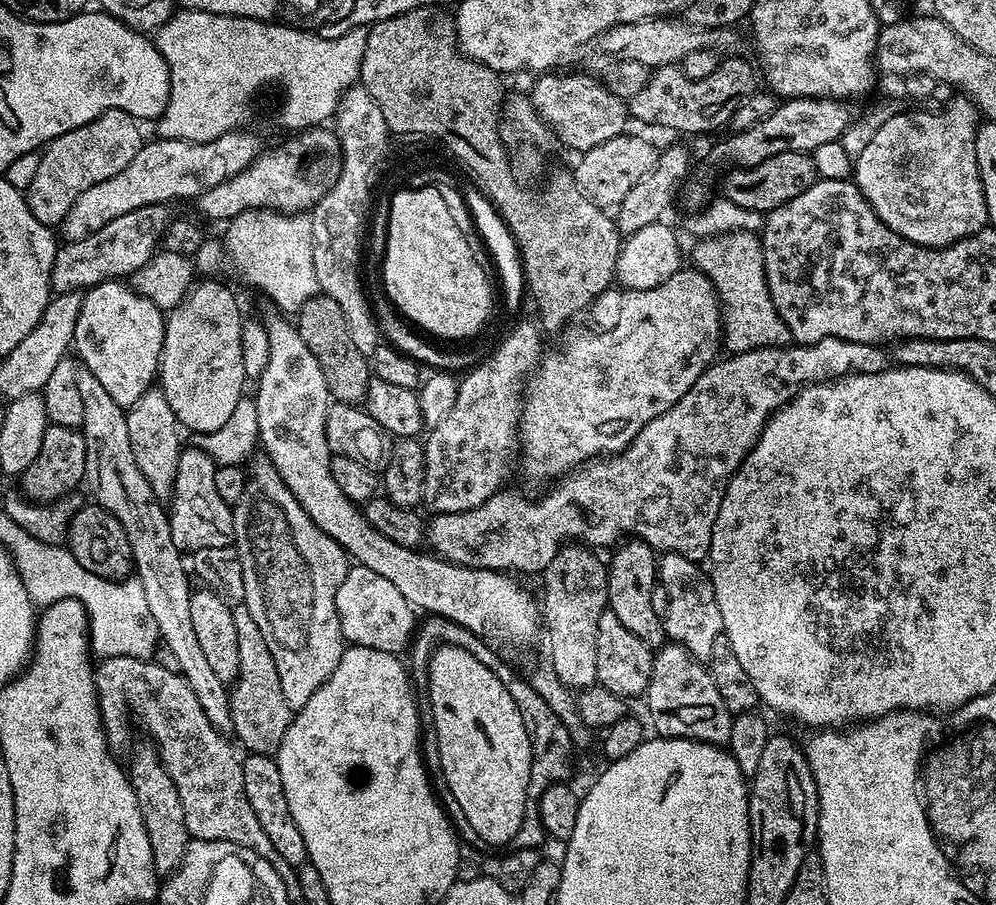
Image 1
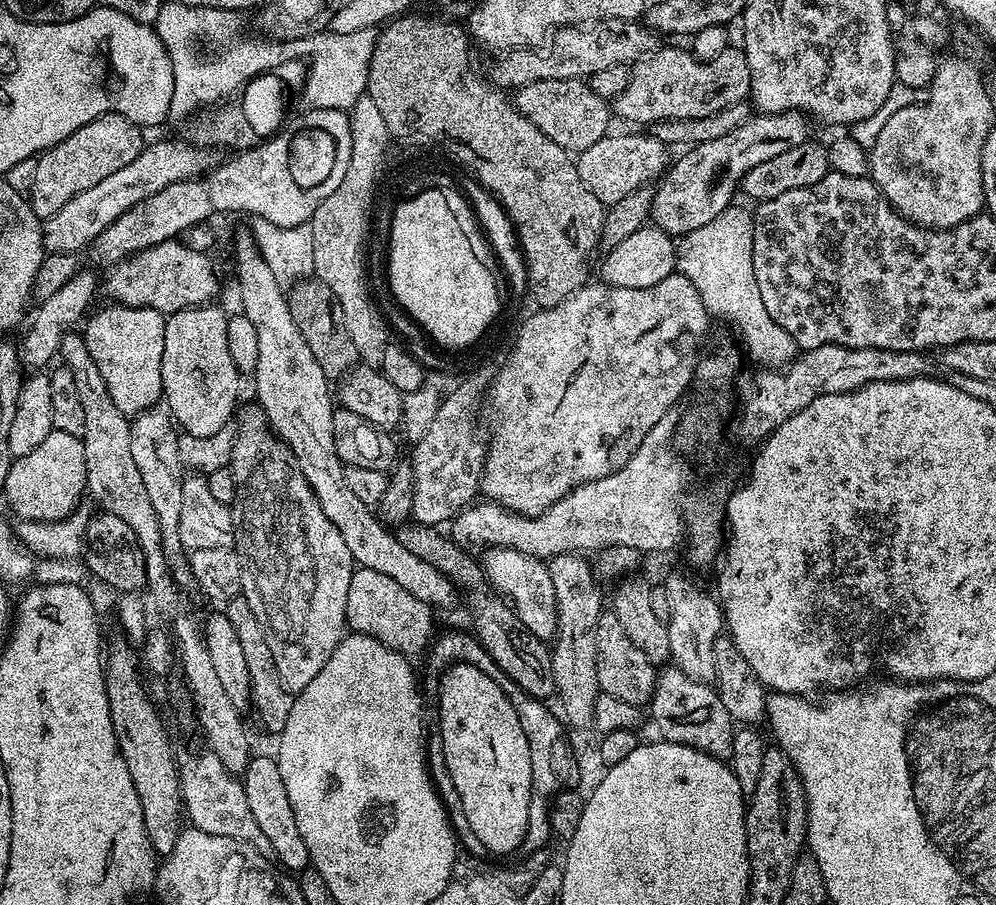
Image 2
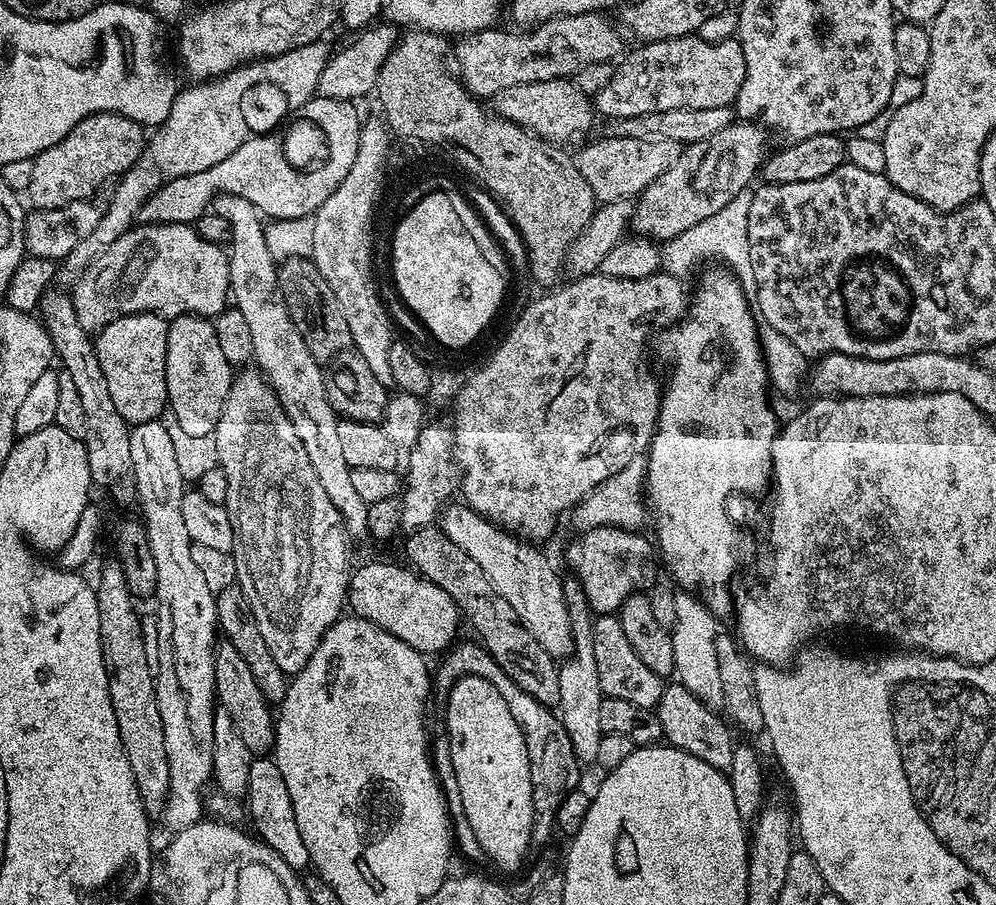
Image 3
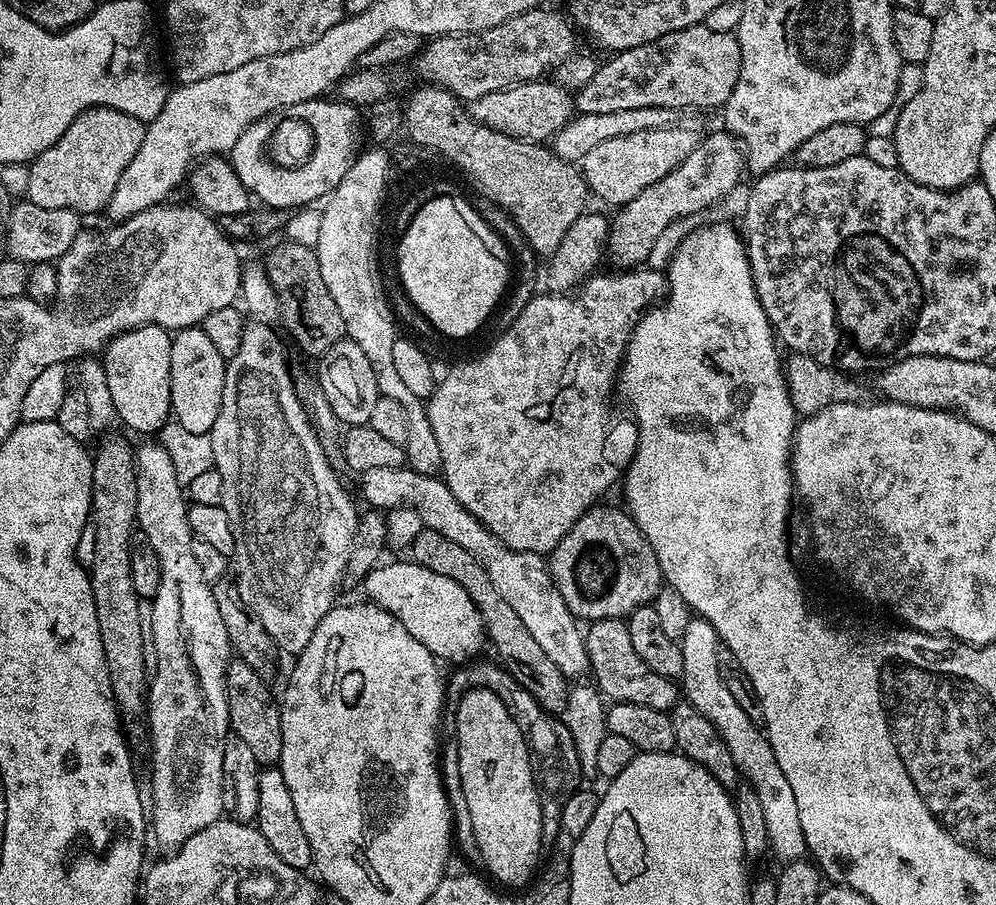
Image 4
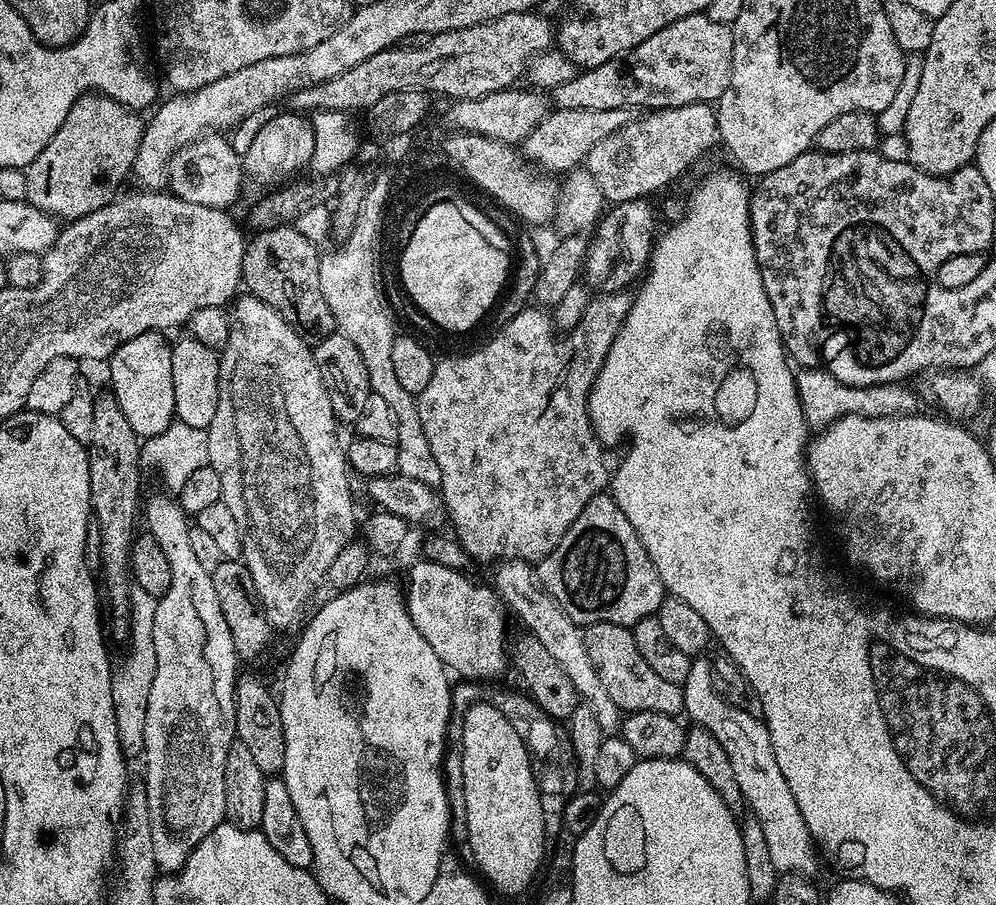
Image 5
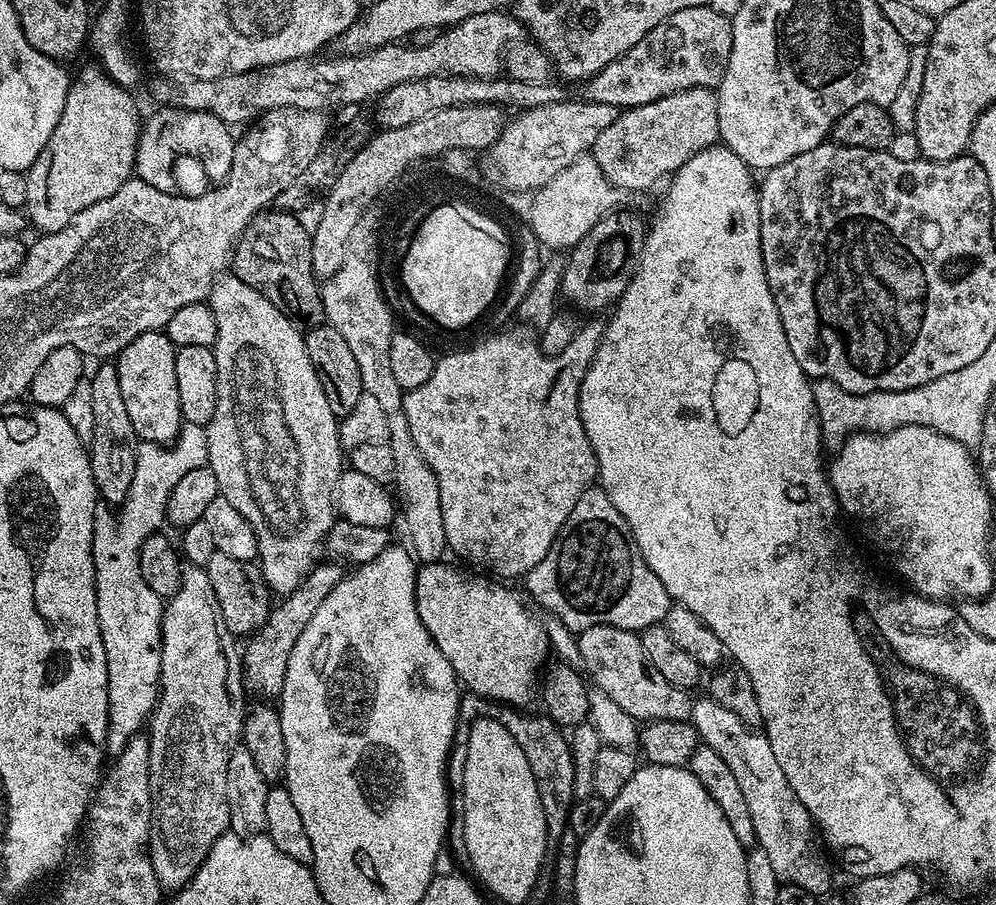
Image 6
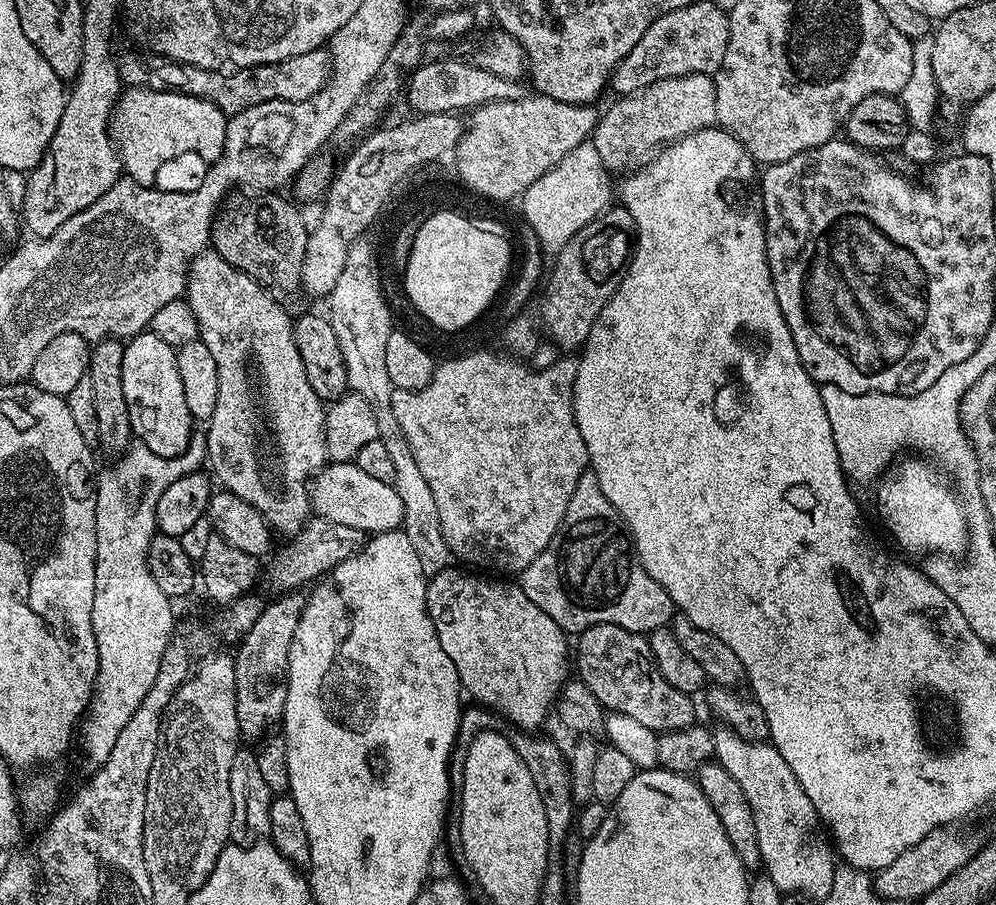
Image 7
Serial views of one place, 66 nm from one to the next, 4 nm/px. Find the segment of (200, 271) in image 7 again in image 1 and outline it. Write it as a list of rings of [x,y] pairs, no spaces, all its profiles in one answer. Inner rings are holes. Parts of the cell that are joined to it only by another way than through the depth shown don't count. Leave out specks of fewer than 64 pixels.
[[[253,455],[247,461],[246,471],[248,473],[246,490],[232,510],[234,534],[236,535],[234,547],[242,562],[242,582],[246,582],[243,607],[248,608],[254,617],[254,622],[258,622],[258,630],[262,630],[262,638],[266,638],[266,646],[270,646],[270,654],[274,654],[274,666],[278,666],[278,682],[282,682],[282,694],[286,694],[286,702],[293,710],[298,710],[302,706],[306,706],[306,702],[310,702],[310,696],[318,690],[318,686],[322,686],[322,682],[326,682],[326,678],[330,678],[330,674],[334,674],[334,666],[338,666],[338,662],[344,653],[346,641],[338,622],[336,595],[338,594],[338,586],[342,586],[342,578],[346,578],[348,573],[350,557],[341,544],[334,542],[334,538],[330,538],[322,530],[318,530],[318,526],[314,526],[310,514],[306,514],[306,510],[302,510],[298,498],[294,498],[294,494],[290,494],[286,482],[282,482],[278,470],[267,455]]]

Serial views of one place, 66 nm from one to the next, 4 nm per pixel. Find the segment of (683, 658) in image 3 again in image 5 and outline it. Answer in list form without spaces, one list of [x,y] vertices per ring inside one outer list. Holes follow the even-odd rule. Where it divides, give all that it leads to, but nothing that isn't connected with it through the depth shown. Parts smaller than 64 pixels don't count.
[[[704,658],[692,660],[690,674],[686,674],[686,682],[682,687],[686,716],[692,719],[693,725],[708,730],[718,740],[722,750],[726,750],[726,755],[730,758],[730,766],[734,770],[734,778],[738,778],[738,790],[742,790],[747,811],[756,816],[759,825],[762,826],[768,849],[770,849],[770,858],[774,862],[777,873],[815,877],[816,856],[818,860],[816,841],[812,839],[810,830],[806,826],[806,818],[802,818],[802,810],[798,810],[798,802],[794,802],[794,794],[790,794],[790,786],[786,786],[786,778],[782,778],[782,770],[778,770],[778,758],[774,758],[774,746],[770,742],[768,727],[764,725],[763,719],[759,715],[726,702],[726,698],[717,694],[714,690],[712,666],[707,659],[705,661]]]

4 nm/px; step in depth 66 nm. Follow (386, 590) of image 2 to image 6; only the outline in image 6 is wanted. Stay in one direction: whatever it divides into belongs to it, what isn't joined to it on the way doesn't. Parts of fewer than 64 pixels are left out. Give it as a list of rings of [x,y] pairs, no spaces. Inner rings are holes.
[[[446,563],[425,564],[417,571],[416,609],[418,618],[422,618],[430,638],[434,638],[446,662],[450,662],[457,681],[469,693],[482,696],[486,700],[495,700],[497,704],[511,706],[517,710],[523,709],[528,706],[524,704],[531,702],[532,696],[534,700],[534,689],[538,684],[538,677],[545,667],[544,659],[550,656],[548,634],[544,631],[543,623],[539,619],[536,621],[528,613],[527,606],[510,589],[503,588],[503,586],[508,586],[487,575],[477,574],[467,567],[451,568]]]

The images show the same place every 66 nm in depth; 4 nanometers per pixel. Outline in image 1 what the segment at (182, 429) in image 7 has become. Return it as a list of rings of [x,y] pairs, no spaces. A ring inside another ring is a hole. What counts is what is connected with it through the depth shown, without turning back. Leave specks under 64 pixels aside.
[[[120,280],[95,284],[83,293],[83,297],[82,310],[78,314],[78,322],[72,335],[75,355],[79,363],[88,368],[94,378],[98,378],[106,394],[110,394],[110,398],[114,398],[120,408],[130,409],[134,402],[138,402],[138,398],[142,398],[142,394],[146,394],[148,388],[153,387],[157,379],[164,345],[165,313],[154,302],[150,302],[150,298],[138,295],[135,288]]]

